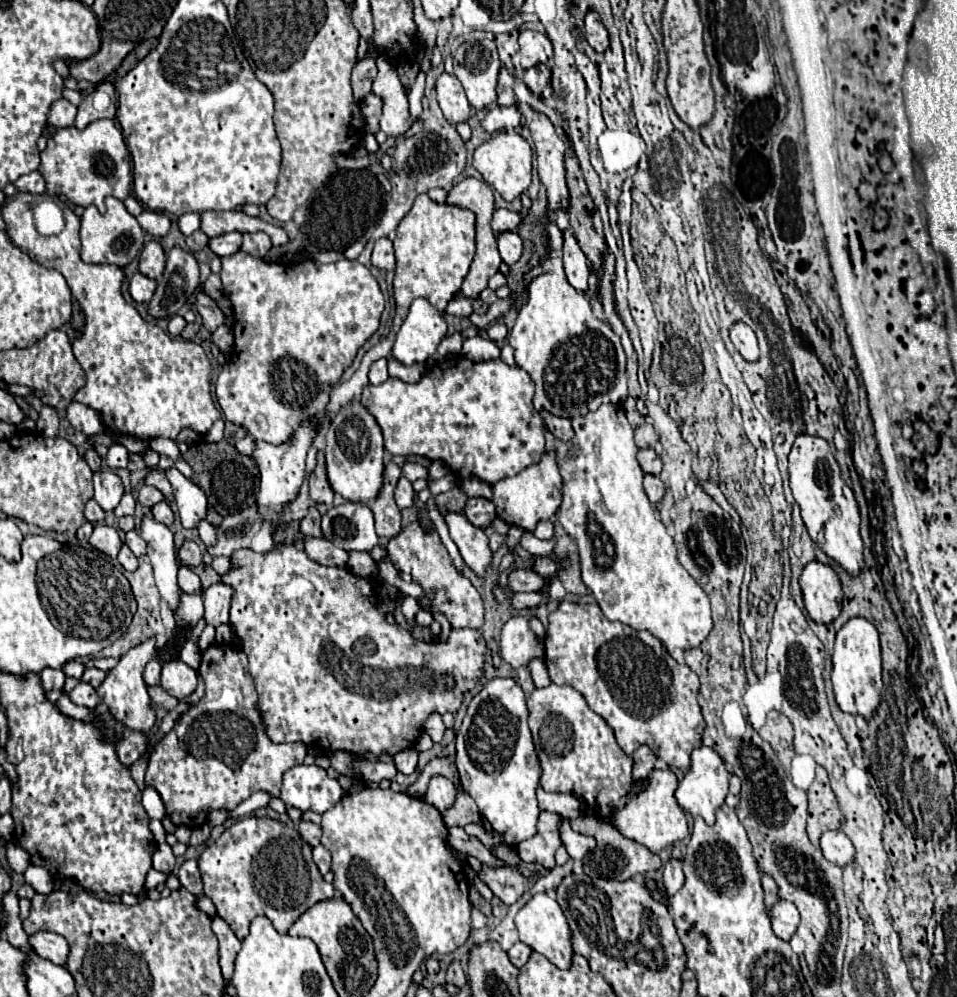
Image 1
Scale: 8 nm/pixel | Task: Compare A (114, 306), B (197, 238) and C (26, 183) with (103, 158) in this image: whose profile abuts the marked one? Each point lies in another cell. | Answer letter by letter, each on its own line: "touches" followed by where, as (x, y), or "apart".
A: touches (59, 196)
B: apart
C: touches (44, 179)

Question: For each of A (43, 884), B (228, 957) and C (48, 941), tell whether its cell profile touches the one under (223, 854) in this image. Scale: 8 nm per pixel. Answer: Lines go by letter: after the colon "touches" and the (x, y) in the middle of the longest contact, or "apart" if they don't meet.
A: apart
B: touches (230, 927)
C: apart

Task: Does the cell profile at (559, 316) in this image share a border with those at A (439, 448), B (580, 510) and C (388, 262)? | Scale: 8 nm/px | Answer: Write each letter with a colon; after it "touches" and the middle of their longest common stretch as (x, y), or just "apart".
A: touches (534, 384)
B: touches (597, 408)
C: apart

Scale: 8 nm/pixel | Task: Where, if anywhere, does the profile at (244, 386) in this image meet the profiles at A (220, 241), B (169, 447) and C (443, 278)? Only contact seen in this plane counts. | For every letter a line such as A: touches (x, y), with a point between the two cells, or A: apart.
A: touches (231, 254)
B: apart
C: touches (325, 407)

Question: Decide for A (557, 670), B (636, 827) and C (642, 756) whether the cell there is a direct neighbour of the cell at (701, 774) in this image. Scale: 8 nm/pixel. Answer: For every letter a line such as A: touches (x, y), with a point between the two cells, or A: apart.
A: touches (690, 755)
B: touches (676, 799)
C: apart

